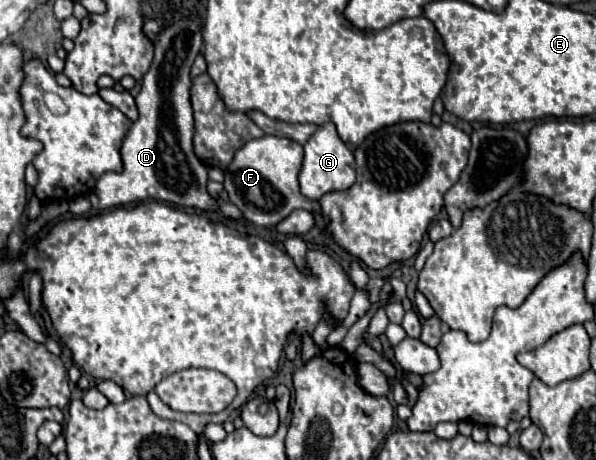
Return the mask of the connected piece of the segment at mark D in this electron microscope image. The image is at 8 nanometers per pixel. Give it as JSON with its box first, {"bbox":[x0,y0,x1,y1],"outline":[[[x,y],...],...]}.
{"bbox":[89,19,217,211],"outline":[[[183,19],[165,31],[159,33],[155,43],[155,57],[141,81],[141,91],[135,97],[139,119],[131,125],[127,131],[127,137],[121,145],[121,159],[123,159],[123,171],[121,173],[105,173],[95,189],[89,194],[92,208],[113,209],[119,205],[129,205],[135,201],[165,201],[173,203],[175,207],[197,207],[203,211],[217,209],[217,201],[207,191],[207,169],[193,153],[193,111],[189,101],[189,89],[191,89],[191,65],[201,51],[203,39],[201,39],[203,27],[197,19]]]}

